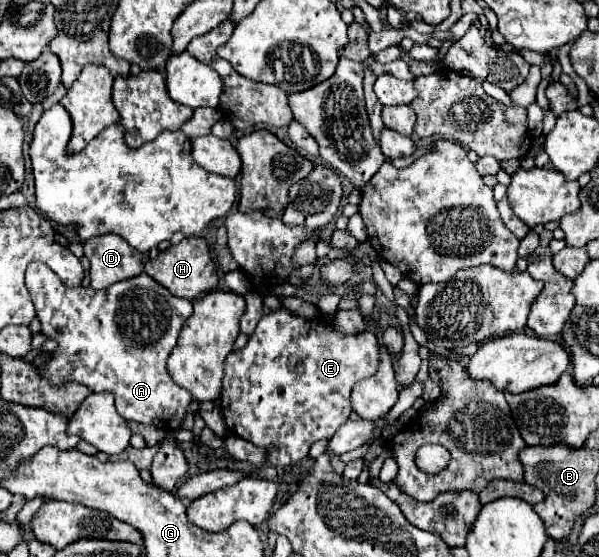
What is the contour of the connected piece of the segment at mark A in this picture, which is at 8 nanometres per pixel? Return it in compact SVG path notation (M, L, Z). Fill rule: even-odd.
M33 262L27 266L25 284L33 298L35 314L41 322L41 334L57 342L57 348L51 352L49 360L37 366L41 378L45 378L51 386L65 386L69 382L79 382L93 392L105 392L105 390L113 392L117 412L125 420L153 424L165 432L181 428L185 410L193 398L185 388L173 384L165 368L165 362L177 344L185 320L193 314L193 304L189 300L173 296L145 272L129 280L115 282L105 290L93 290L83 286L69 288L57 278L57 274L53 274L49 266Z

